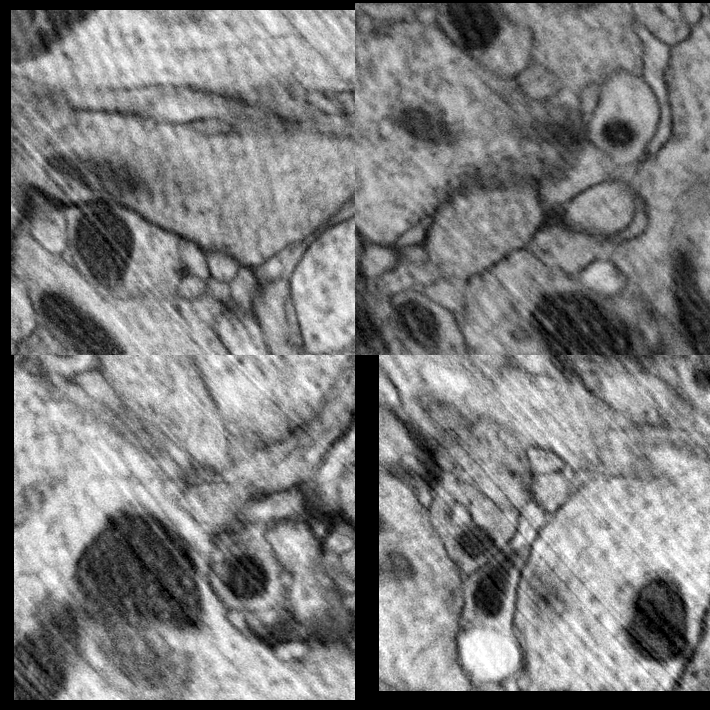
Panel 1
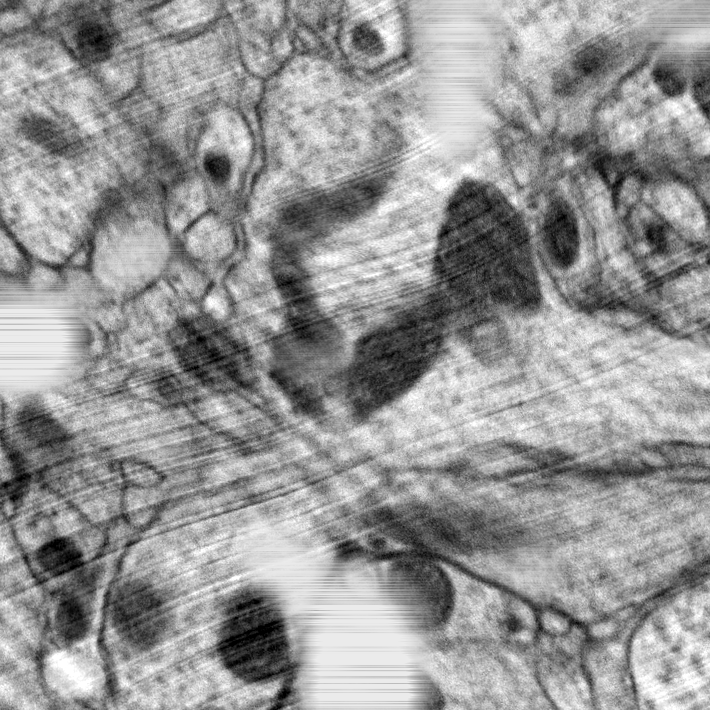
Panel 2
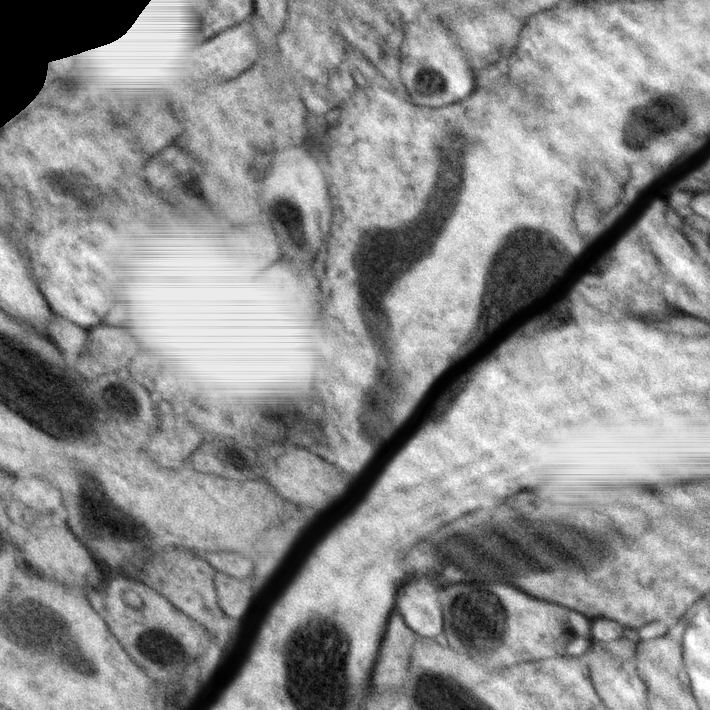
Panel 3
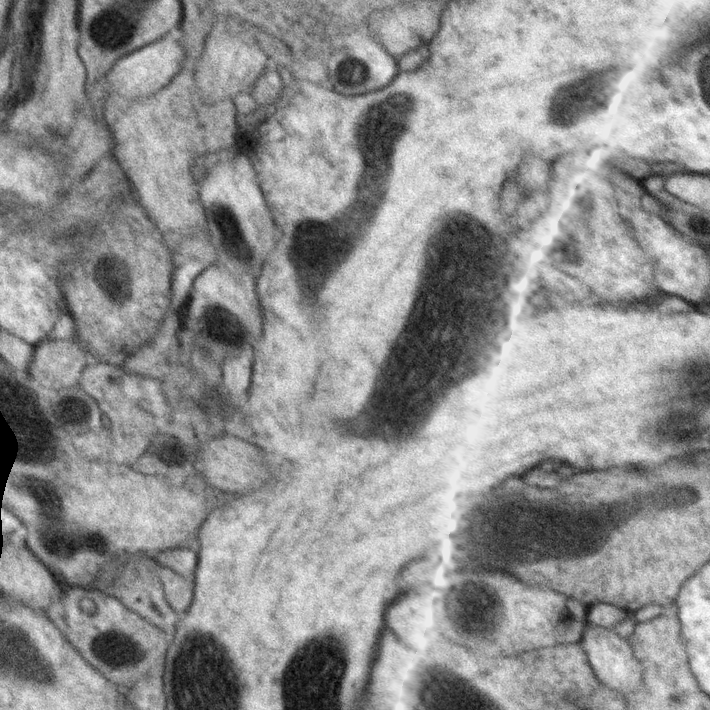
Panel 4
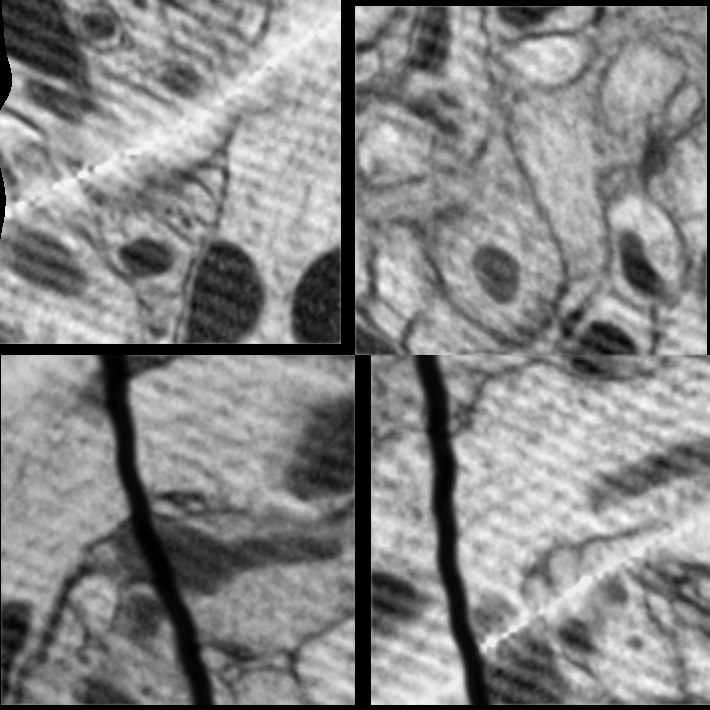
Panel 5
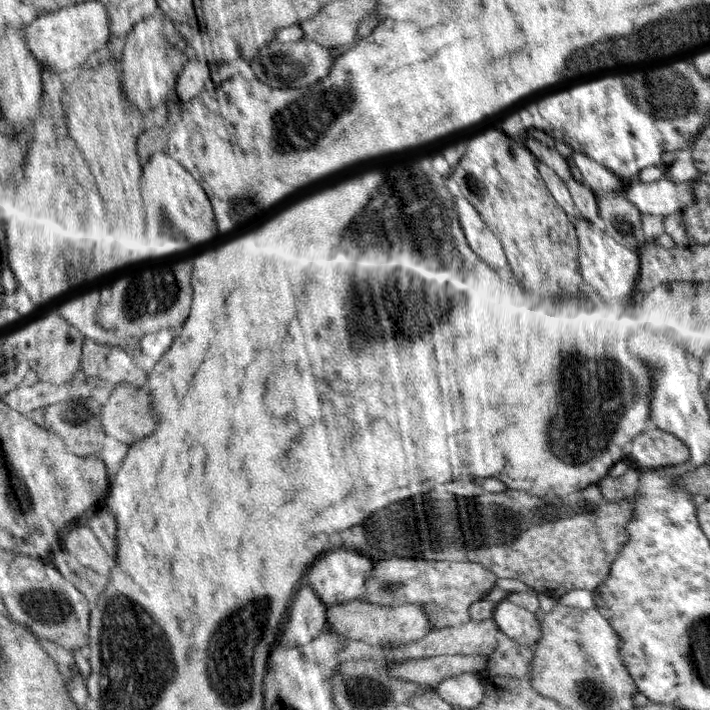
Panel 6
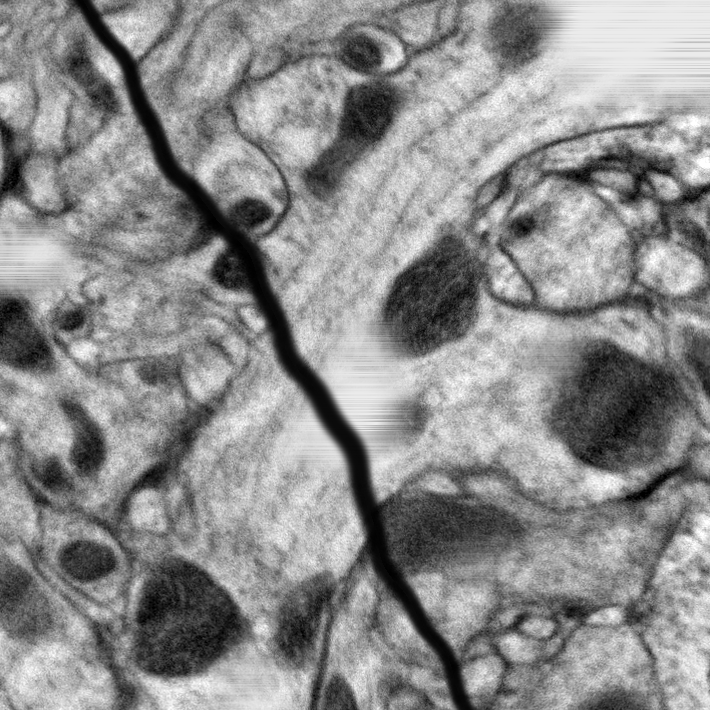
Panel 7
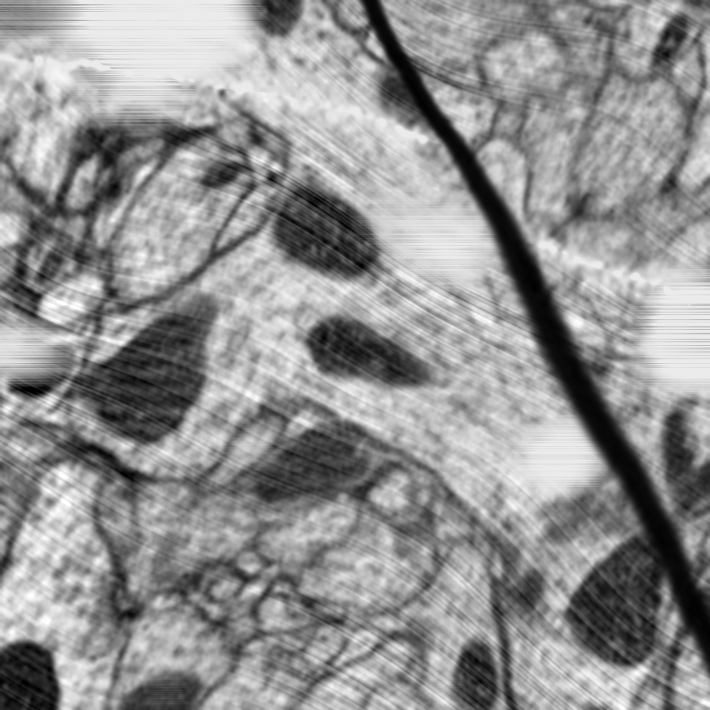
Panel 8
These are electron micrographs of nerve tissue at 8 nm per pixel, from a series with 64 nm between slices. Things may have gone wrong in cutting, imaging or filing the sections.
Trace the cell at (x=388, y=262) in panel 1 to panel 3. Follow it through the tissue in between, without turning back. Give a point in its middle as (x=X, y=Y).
(x=70, y=337)

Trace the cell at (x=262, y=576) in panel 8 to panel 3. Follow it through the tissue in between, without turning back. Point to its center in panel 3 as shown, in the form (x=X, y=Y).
(x=622, y=690)

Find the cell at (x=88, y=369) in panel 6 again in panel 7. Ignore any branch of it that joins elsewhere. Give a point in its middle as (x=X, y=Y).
(x=225, y=334)

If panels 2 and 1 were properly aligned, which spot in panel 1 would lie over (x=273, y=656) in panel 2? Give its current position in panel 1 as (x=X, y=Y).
(x=673, y=636)

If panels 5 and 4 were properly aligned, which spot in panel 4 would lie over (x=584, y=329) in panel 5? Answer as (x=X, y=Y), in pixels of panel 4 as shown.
(x=195, y=316)

